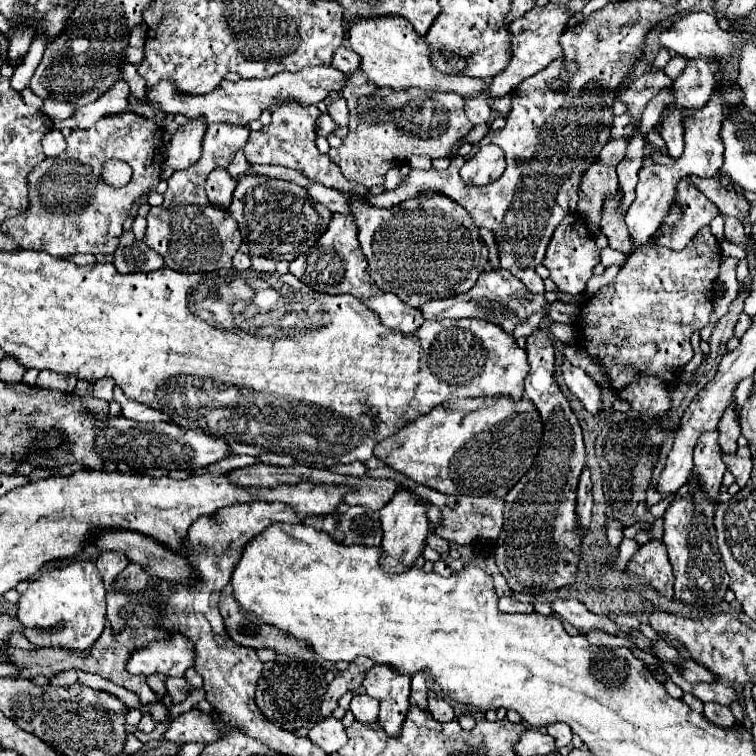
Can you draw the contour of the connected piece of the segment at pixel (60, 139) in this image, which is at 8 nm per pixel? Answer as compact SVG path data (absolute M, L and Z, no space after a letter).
M52 128L44 140L42 140L42 146L44 146L44 154L46 156L58 156L60 152L66 150L66 142L64 142L64 136L58 128Z

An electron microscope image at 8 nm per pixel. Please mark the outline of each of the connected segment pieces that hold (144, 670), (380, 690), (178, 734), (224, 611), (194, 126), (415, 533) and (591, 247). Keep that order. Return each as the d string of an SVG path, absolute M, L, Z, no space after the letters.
M170 630L170 638L158 640L134 652L126 662L130 674L150 676L162 672L164 676L184 676L188 668L194 666L194 644L180 636L180 632Z
M386 664L372 666L364 676L362 686L380 702L378 722L384 726L388 736L398 736L398 730L410 708L410 680L412 676L398 674L394 668L386 668Z
M192 708L166 724L168 728L162 734L162 740L178 742L178 744L186 744L186 742L210 744L212 740L218 740L218 734L220 734L220 730L214 728L212 724L214 718L218 716L216 714L210 716L210 714L200 712L198 708Z
M226 586L222 590L220 614L224 618L226 632L240 646L248 646L254 650L272 648L278 654L288 654L288 656L296 656L300 660L316 662L316 656L306 642L300 642L294 636L290 636L270 624L264 624L254 614L248 614L248 616L242 614L238 608L238 602L232 598L230 586Z
M188 120L184 126L180 126L170 140L166 164L174 170L186 170L188 166L192 166L200 158L206 126L206 120Z
M400 486L392 496L392 500L380 510L382 530L384 530L384 538L382 538L384 554L380 564L386 572L406 572L414 564L414 560L422 554L426 546L426 536L430 532L430 522L426 520L426 504L430 502L418 496L416 492L412 492L410 488Z
M567 214L562 224L558 224L546 248L546 256L542 264L550 270L550 278L554 280L560 292L576 298L586 290L586 282L594 276L596 264L600 264L600 248L596 246L594 236L590 236L584 222L580 221L579 215Z

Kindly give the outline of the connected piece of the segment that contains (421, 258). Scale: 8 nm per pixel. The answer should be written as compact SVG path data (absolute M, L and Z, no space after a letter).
M416 196L414 200L406 200L404 204L398 204L390 210L370 208L366 200L352 200L350 210L358 224L358 242L368 260L370 278L374 284L378 284L378 288L382 288L382 292L396 294L408 306L418 308L426 300L450 298L468 292L484 272L488 262L488 246L480 238L478 228L472 224L470 214L460 204L454 204L454 200L448 196Z

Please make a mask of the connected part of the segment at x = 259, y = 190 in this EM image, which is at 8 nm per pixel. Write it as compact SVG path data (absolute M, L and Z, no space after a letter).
M246 176L238 182L228 212L238 222L250 254L288 262L304 254L320 238L332 216L328 208L310 200L302 186L262 176Z

